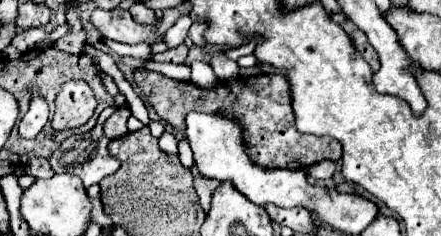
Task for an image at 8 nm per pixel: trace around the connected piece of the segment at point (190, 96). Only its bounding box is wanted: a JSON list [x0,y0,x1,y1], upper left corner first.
[134,69,342,169]

